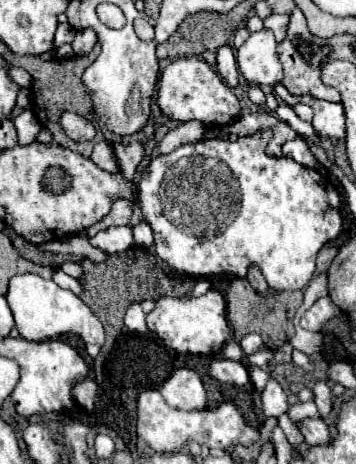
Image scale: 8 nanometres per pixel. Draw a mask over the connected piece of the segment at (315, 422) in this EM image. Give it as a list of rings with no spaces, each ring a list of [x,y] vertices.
[[[306,417],[306,419],[302,419],[298,423],[298,429],[304,435],[304,443],[306,445],[322,445],[322,443],[330,441],[328,425],[320,417],[314,417],[314,419]]]

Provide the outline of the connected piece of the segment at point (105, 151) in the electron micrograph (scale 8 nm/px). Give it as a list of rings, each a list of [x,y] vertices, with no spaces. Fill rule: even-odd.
[[[98,143],[98,145],[94,147],[90,159],[92,159],[100,169],[104,169],[104,171],[108,171],[108,173],[118,171],[118,165],[116,165],[114,155],[112,155],[112,147],[110,147],[108,143],[104,143],[104,145]]]

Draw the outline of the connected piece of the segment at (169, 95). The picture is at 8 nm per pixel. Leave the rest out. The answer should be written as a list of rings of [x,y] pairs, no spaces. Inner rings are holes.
[[[182,57],[172,61],[160,75],[158,105],[164,115],[176,121],[198,119],[206,125],[232,123],[240,113],[240,103],[234,91],[222,81],[222,77],[200,57]]]

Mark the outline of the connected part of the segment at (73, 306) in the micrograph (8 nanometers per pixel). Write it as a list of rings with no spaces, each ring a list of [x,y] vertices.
[[[34,273],[16,275],[10,279],[10,289],[6,293],[6,299],[14,313],[16,329],[24,339],[44,341],[66,333],[76,333],[84,339],[84,343],[94,343],[98,347],[104,345],[104,327],[100,319],[90,311],[90,307],[78,295],[58,287],[52,279],[42,279],[40,275]]]

